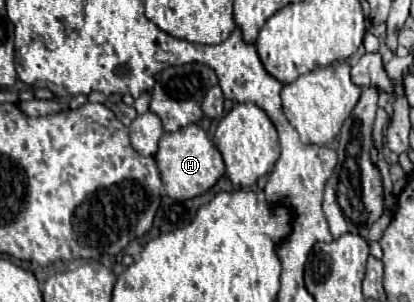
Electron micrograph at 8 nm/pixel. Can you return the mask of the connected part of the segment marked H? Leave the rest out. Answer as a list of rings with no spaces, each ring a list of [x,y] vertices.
[[[189,124],[177,132],[165,132],[159,140],[155,162],[163,180],[163,188],[173,200],[187,200],[203,194],[225,174],[225,164],[219,150],[208,133],[197,124]]]

